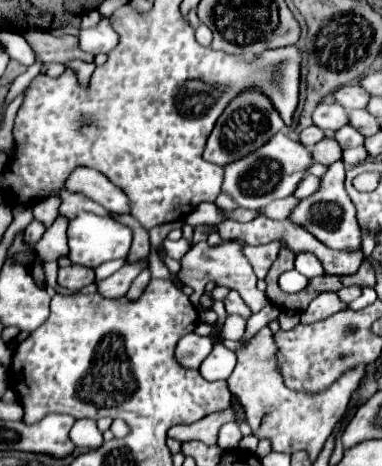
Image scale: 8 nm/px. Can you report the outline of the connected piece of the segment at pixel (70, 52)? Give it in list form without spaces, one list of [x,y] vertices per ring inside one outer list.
[[[26,31],[24,37],[32,45],[34,53],[42,57],[42,61],[56,61],[56,63],[68,63],[72,59],[80,61],[92,61],[94,57],[88,53],[82,53],[78,49],[74,35],[64,37],[52,37],[46,31]]]

